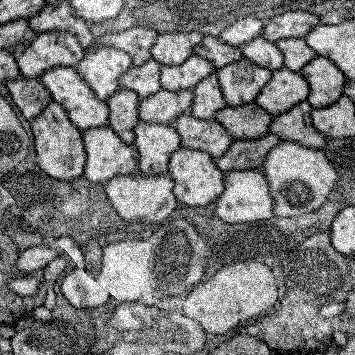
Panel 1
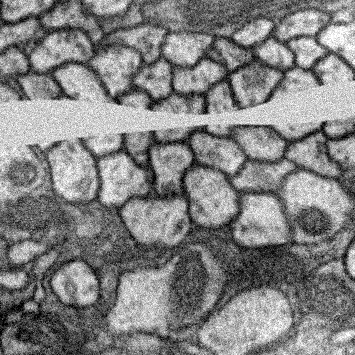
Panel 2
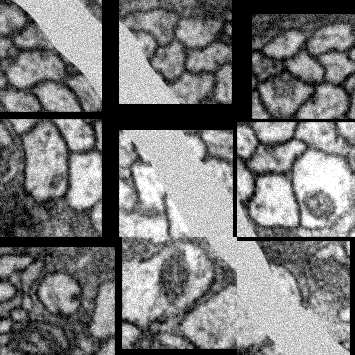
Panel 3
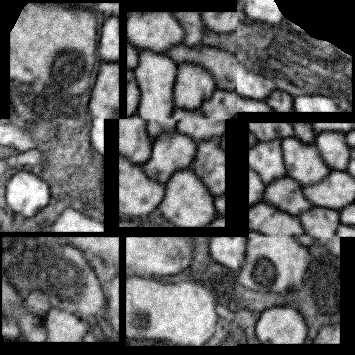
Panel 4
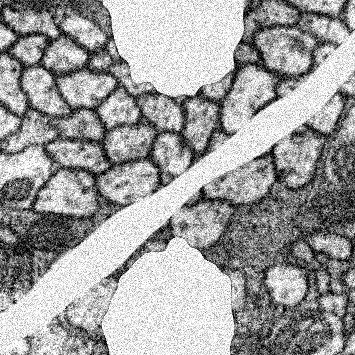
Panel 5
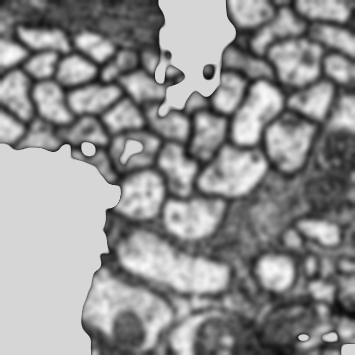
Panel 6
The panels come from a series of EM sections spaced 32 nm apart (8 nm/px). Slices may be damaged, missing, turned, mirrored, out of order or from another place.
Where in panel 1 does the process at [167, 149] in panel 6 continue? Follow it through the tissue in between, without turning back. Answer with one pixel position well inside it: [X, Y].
[156, 142]

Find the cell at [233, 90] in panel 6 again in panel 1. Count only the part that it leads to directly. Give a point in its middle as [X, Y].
[100, 68]

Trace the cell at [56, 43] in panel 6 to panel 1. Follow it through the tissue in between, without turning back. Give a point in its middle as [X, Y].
[292, 24]

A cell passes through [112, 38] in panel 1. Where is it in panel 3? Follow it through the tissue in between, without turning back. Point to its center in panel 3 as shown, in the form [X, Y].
[161, 23]

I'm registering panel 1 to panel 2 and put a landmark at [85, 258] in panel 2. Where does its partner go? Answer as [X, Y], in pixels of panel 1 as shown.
[71, 234]

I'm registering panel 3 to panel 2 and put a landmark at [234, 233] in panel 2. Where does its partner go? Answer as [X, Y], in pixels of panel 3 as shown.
[249, 210]

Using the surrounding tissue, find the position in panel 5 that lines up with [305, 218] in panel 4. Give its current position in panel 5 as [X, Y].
[54, 133]

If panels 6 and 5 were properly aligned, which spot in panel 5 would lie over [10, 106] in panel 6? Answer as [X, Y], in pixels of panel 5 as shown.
[1, 95]

